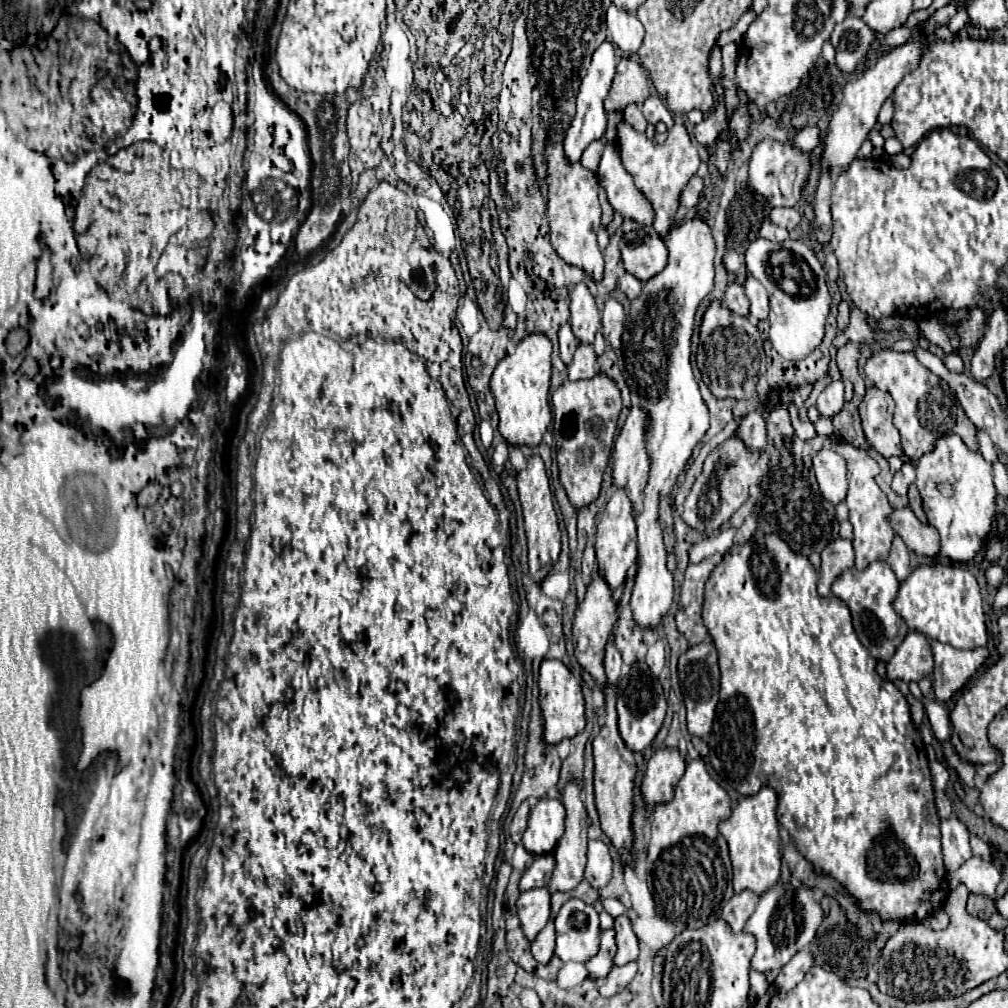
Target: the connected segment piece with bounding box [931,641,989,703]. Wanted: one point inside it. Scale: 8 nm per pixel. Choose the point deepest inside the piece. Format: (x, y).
(953, 667)

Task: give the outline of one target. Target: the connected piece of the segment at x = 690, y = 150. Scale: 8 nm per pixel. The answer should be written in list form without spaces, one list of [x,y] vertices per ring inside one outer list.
[[[621,121],[617,125],[617,145],[619,145],[619,155],[621,155],[621,161],[623,161],[623,167],[633,177],[635,187],[653,205],[653,211],[655,211],[653,227],[655,227],[655,231],[659,235],[663,235],[671,227],[671,221],[675,219],[681,189],[695,175],[695,171],[701,163],[695,143],[691,141],[687,129],[681,123],[675,123],[669,129],[665,143],[653,143],[651,139],[647,139],[645,133],[635,131],[627,121]]]

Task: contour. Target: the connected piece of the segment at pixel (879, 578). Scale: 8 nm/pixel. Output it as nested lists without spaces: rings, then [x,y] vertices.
[[[873,561],[865,571],[849,569],[841,573],[841,577],[833,583],[831,591],[837,599],[841,599],[853,617],[853,627],[859,637],[859,641],[865,645],[865,649],[881,661],[889,661],[897,649],[897,645],[907,635],[905,621],[895,613],[893,599],[897,597],[899,581],[895,573],[889,569],[885,561]]]

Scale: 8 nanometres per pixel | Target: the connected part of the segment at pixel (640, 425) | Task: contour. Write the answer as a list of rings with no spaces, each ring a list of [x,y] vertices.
[[[633,407],[617,441],[613,447],[613,485],[617,485],[619,489],[625,489],[625,493],[629,495],[629,501],[633,503],[633,515],[641,513],[641,503],[643,503],[643,489],[647,485],[647,477],[649,477],[649,455],[645,449],[645,427],[647,427],[647,415],[641,407]]]

